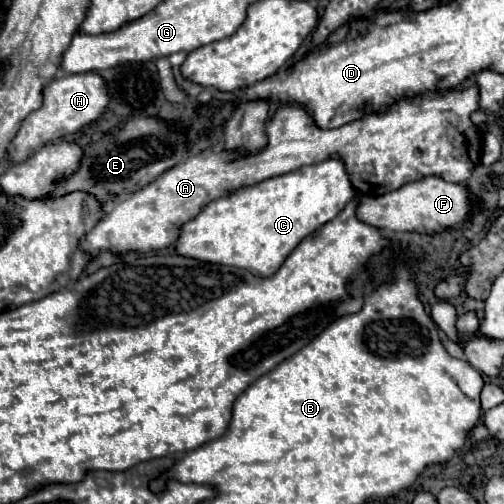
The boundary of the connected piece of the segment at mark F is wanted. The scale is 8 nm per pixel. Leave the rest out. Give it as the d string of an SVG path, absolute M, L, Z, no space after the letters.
M425 177L415 183L407 183L397 191L367 197L357 195L357 217L359 221L377 229L391 231L419 231L419 233L441 233L447 227L465 227L469 219L471 201L467 189L457 183L447 183L439 177Z

